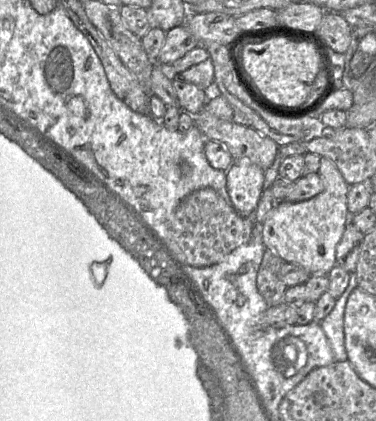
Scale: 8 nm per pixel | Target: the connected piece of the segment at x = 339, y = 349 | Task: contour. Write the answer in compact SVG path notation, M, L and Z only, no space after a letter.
M356 271L350 273L350 280L346 290L336 300L331 313L321 321L321 327L328 339L335 361L344 362L348 359L344 339L344 314L348 298L357 288Z

